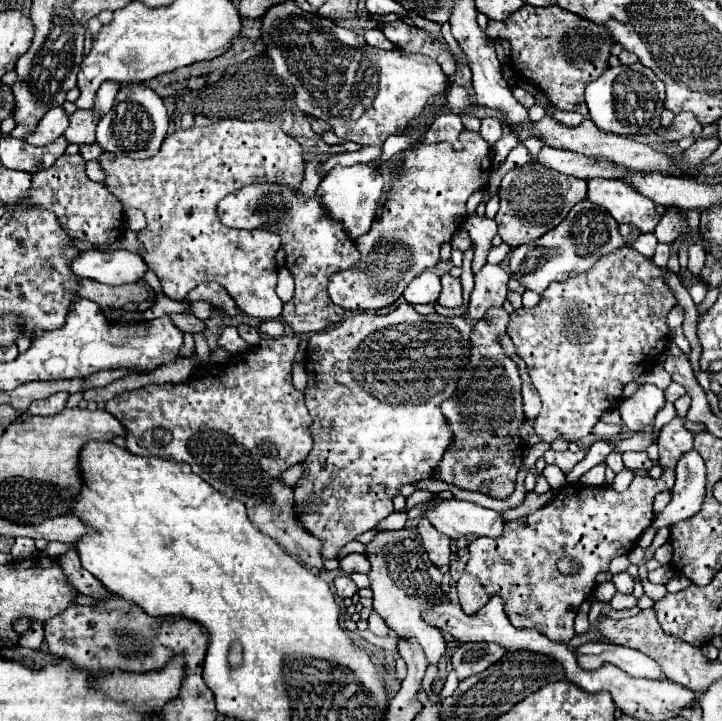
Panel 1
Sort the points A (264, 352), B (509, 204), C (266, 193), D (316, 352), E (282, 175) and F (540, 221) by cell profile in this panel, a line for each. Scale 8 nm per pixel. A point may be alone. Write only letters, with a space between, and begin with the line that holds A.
A
B F
C
D
E

